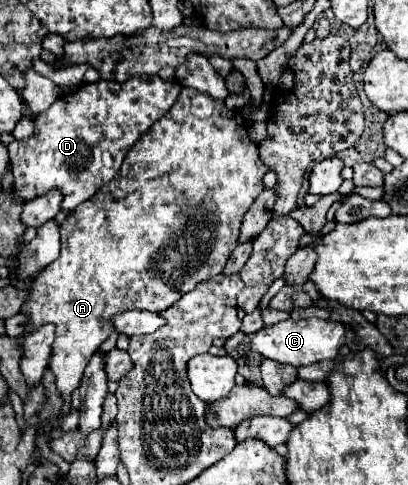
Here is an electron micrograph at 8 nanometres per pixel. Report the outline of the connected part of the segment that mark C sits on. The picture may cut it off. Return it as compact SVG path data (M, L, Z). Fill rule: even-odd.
M308 318L308 320L284 320L272 326L262 326L252 338L250 338L250 350L282 362L282 364L290 364L294 368L300 366L310 366L316 364L320 360L332 360L338 356L340 346L344 344L344 326L332 320L320 320L320 318Z

